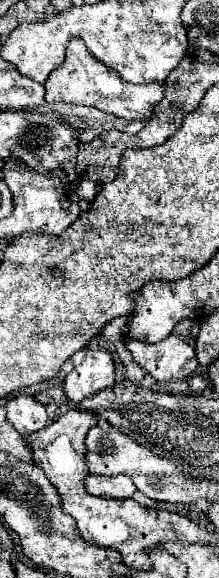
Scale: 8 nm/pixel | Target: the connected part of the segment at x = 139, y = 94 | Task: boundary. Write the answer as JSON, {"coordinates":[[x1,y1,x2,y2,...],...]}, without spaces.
{"coordinates":[[75,40,71,42,67,50,67,58,63,66,55,68,45,84,45,102,67,102,67,104,81,104,81,106,95,106,101,112,115,114,125,120,147,120,153,114,153,106,163,100,163,84,161,82,151,82,147,86,143,84,131,84,119,78,115,70,103,66,89,50,83,46,83,42]]}

